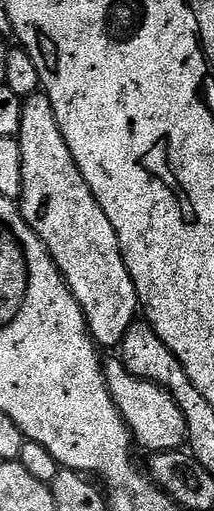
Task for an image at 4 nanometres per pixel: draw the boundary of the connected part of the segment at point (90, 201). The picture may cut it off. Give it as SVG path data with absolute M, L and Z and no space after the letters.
M36 91L30 97L23 100L23 127L17 134L17 142L23 151L23 191L19 208L23 219L39 235L39 239L47 247L55 267L63 275L68 283L71 295L79 303L79 307L85 316L85 322L89 324L89 334L98 346L116 350L120 346L123 335L133 322L139 317L139 302L135 283L127 271L127 263L121 254L119 239L115 235L115 227L103 215L103 207L91 195L91 187L83 179L67 143L63 139L63 131L59 131L59 123L55 119L55 107L51 107L51 99L44 91Z

